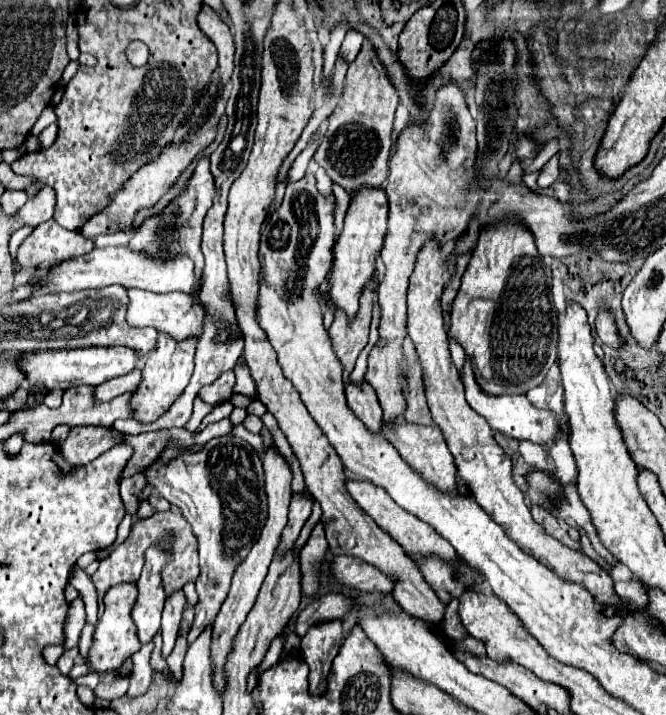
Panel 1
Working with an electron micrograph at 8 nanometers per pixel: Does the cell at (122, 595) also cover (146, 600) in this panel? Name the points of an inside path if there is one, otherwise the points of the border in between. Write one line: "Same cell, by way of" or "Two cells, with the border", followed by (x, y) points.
Two cells, with the border (135, 583), (137, 588), (137, 596), (136, 601), (133, 601), (131, 617), (136, 627), (137, 639), (140, 640), (140, 642), (143, 645)

